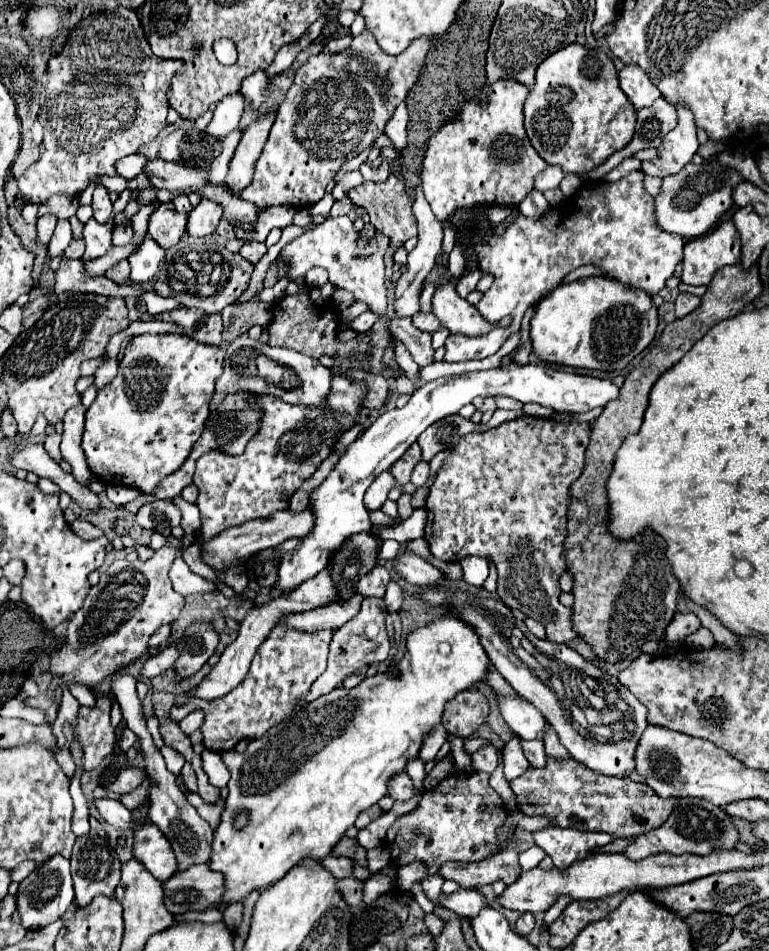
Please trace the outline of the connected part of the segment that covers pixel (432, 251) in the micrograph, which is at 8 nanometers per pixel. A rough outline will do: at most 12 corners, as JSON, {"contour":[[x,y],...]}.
{"contour":[[418,186],[418,244],[396,282],[394,314],[420,312],[420,294],[442,246],[442,222]]}

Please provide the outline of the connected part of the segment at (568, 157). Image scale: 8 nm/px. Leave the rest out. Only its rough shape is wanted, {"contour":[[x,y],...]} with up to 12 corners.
{"contour":[[602,50],[548,56],[524,104],[534,150],[584,174],[634,136]]}

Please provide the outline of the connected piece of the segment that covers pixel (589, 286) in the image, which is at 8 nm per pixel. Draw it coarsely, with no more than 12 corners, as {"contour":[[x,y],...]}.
{"contour":[[614,278],[536,304],[542,362],[624,370],[654,340],[646,292]]}

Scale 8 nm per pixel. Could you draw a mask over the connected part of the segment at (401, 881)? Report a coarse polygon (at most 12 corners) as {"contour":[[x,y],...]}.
{"contour":[[422,862],[397,868],[395,884],[410,891],[428,876]]}

